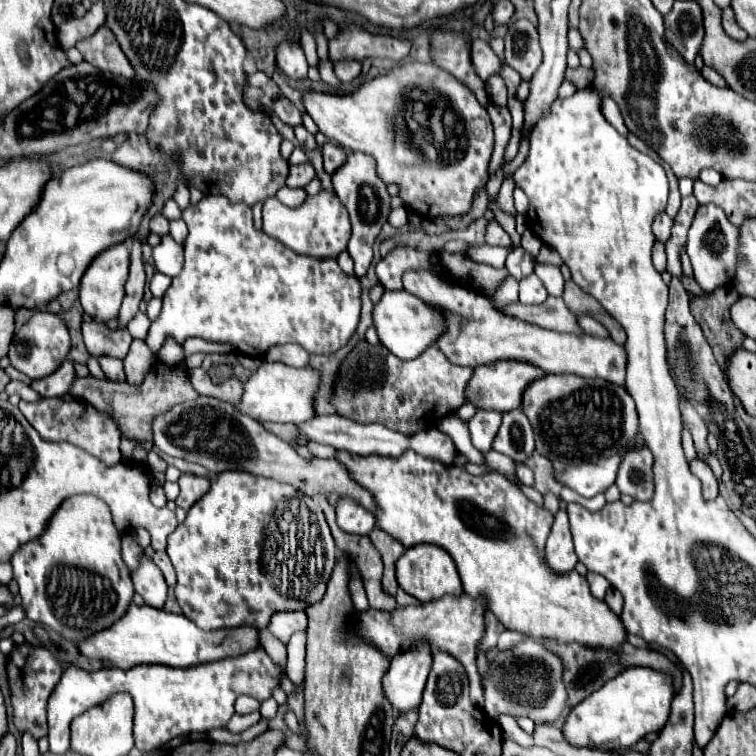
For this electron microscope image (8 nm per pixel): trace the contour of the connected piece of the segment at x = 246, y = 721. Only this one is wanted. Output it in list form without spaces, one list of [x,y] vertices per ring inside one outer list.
[[[252,711],[252,713],[246,713],[246,715],[234,715],[232,719],[230,719],[230,723],[228,723],[228,731],[232,731],[232,733],[238,733],[238,731],[244,731],[244,729],[248,729],[250,725],[254,725],[256,721],[258,721],[260,717],[258,717],[258,711]]]

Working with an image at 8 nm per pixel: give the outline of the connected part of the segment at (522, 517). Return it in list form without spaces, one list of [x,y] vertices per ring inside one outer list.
[[[340,451],[336,457],[348,467],[350,475],[378,501],[378,525],[406,547],[432,543],[446,549],[458,567],[464,593],[474,599],[484,599],[486,609],[492,611],[506,629],[526,633],[538,643],[578,643],[590,645],[590,649],[610,649],[610,653],[618,653],[618,645],[626,643],[628,631],[622,627],[622,619],[606,605],[606,601],[592,597],[586,577],[576,571],[554,577],[554,573],[546,569],[544,548],[554,517],[544,507],[524,497],[516,485],[504,477],[498,477],[498,473],[476,477],[466,473],[462,467],[442,465],[414,451],[406,451],[400,457],[360,457]]]

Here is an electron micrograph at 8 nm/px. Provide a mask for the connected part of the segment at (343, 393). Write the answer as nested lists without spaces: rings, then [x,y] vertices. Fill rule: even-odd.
[[[356,345],[340,367],[336,381],[334,405],[342,417],[358,423],[382,423],[400,433],[416,433],[438,423],[450,411],[458,409],[464,399],[464,387],[472,375],[470,367],[452,365],[438,347],[428,347],[420,357],[402,361],[386,349],[372,349]],[[378,351],[378,353],[376,353]]]

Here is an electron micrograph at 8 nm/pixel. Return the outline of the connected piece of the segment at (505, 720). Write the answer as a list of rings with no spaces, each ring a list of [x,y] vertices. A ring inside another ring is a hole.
[[[502,714],[497,717],[496,721],[500,725],[504,738],[512,739],[523,747],[533,746],[532,736],[523,731],[513,717]]]

